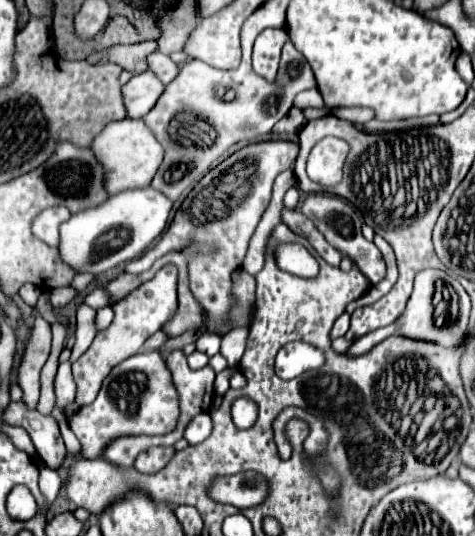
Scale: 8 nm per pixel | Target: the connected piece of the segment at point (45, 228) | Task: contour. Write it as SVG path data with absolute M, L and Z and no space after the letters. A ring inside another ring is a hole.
M51 207L45 209L35 221L33 221L33 233L41 241L45 241L51 247L59 247L59 225L69 219L69 211L65 207Z

